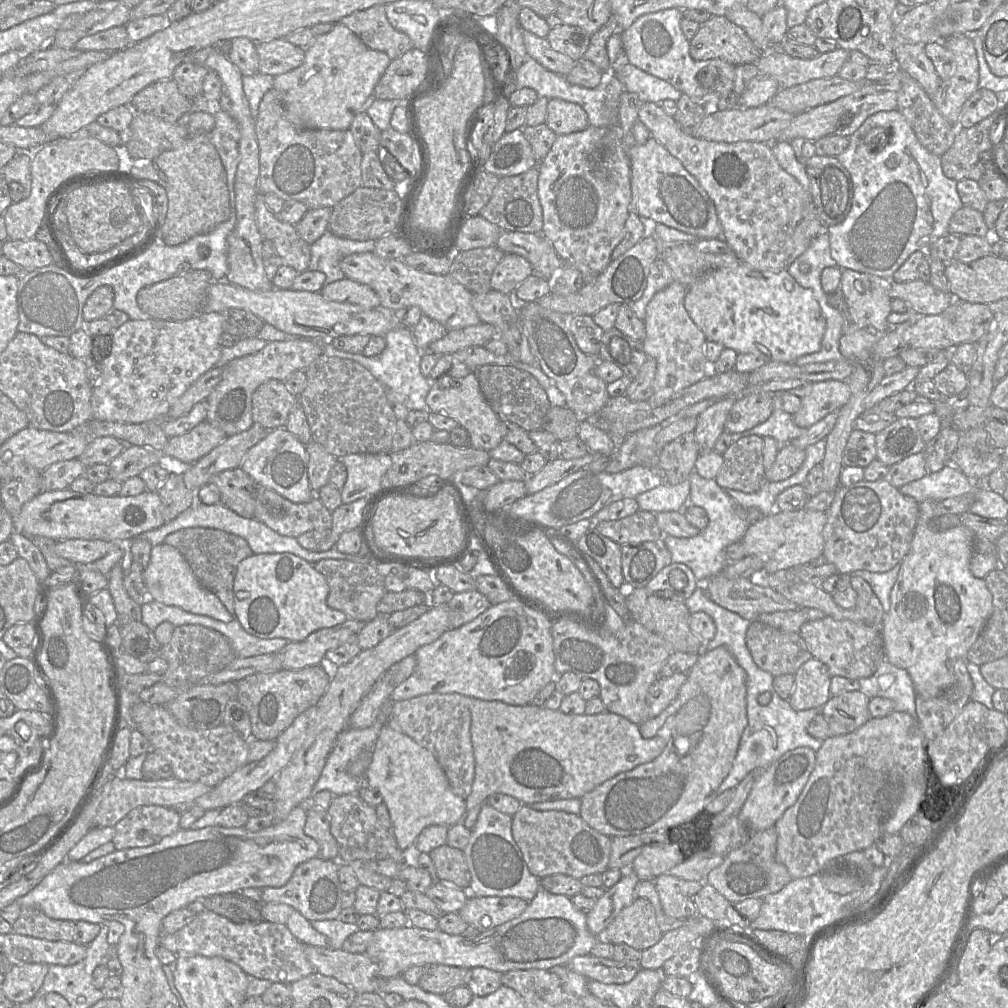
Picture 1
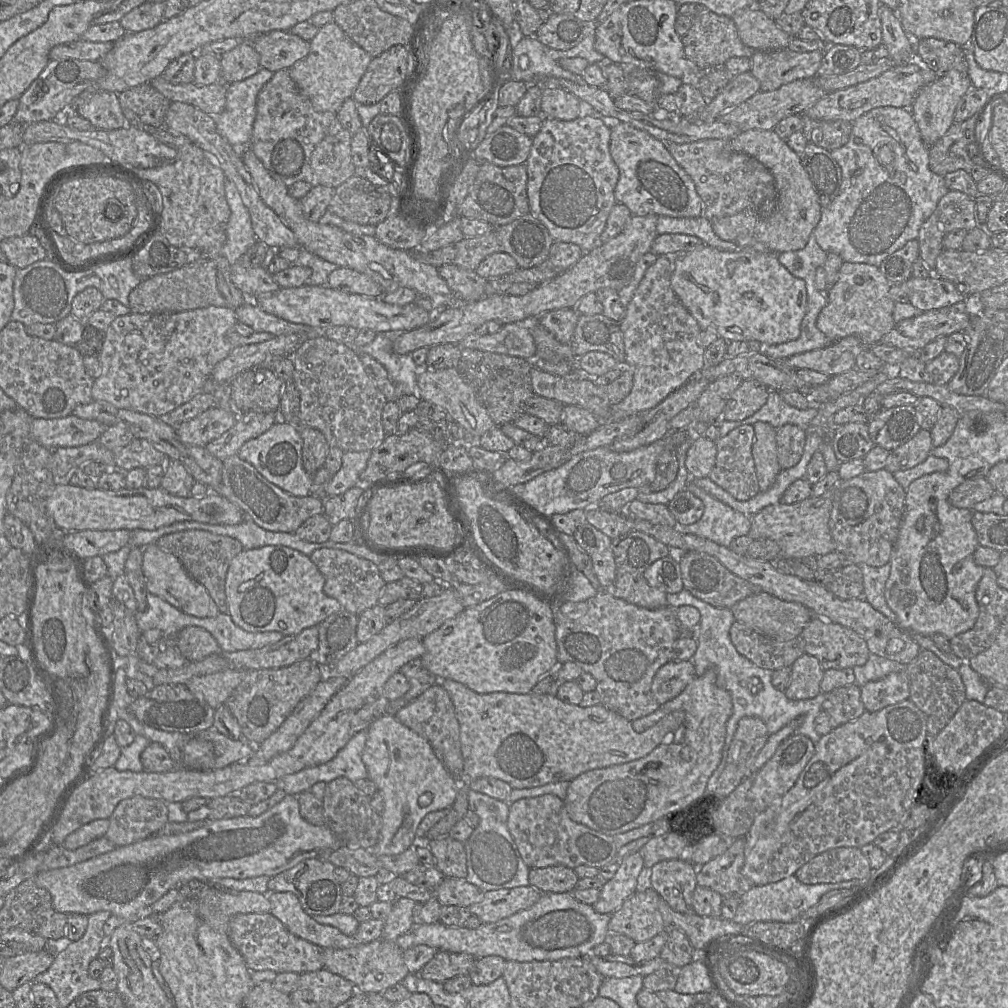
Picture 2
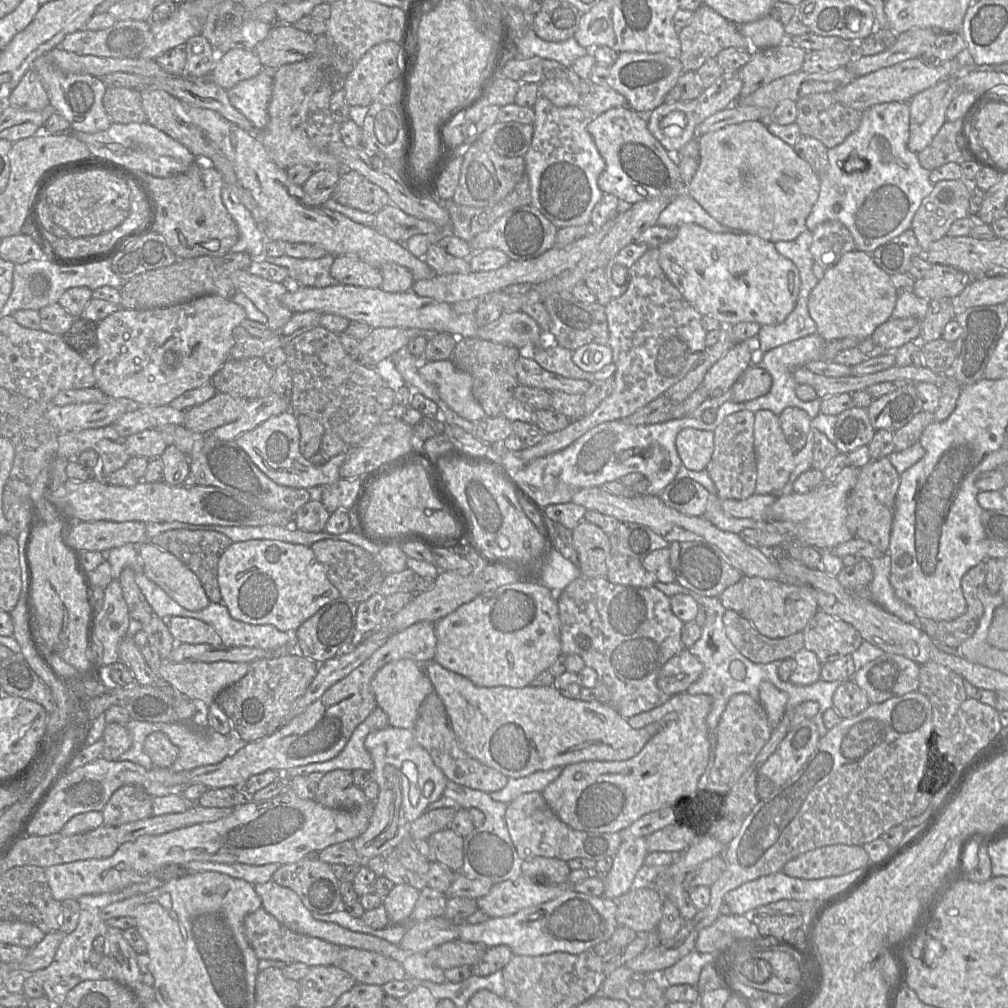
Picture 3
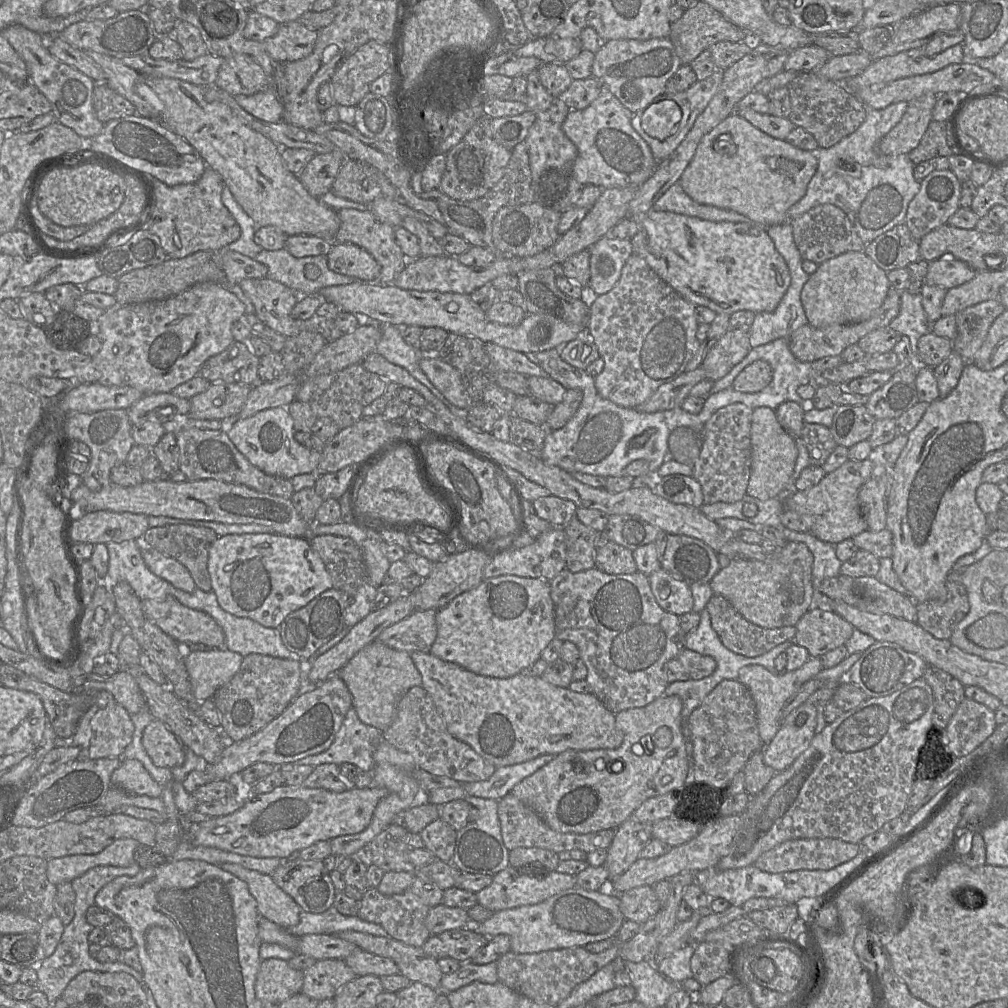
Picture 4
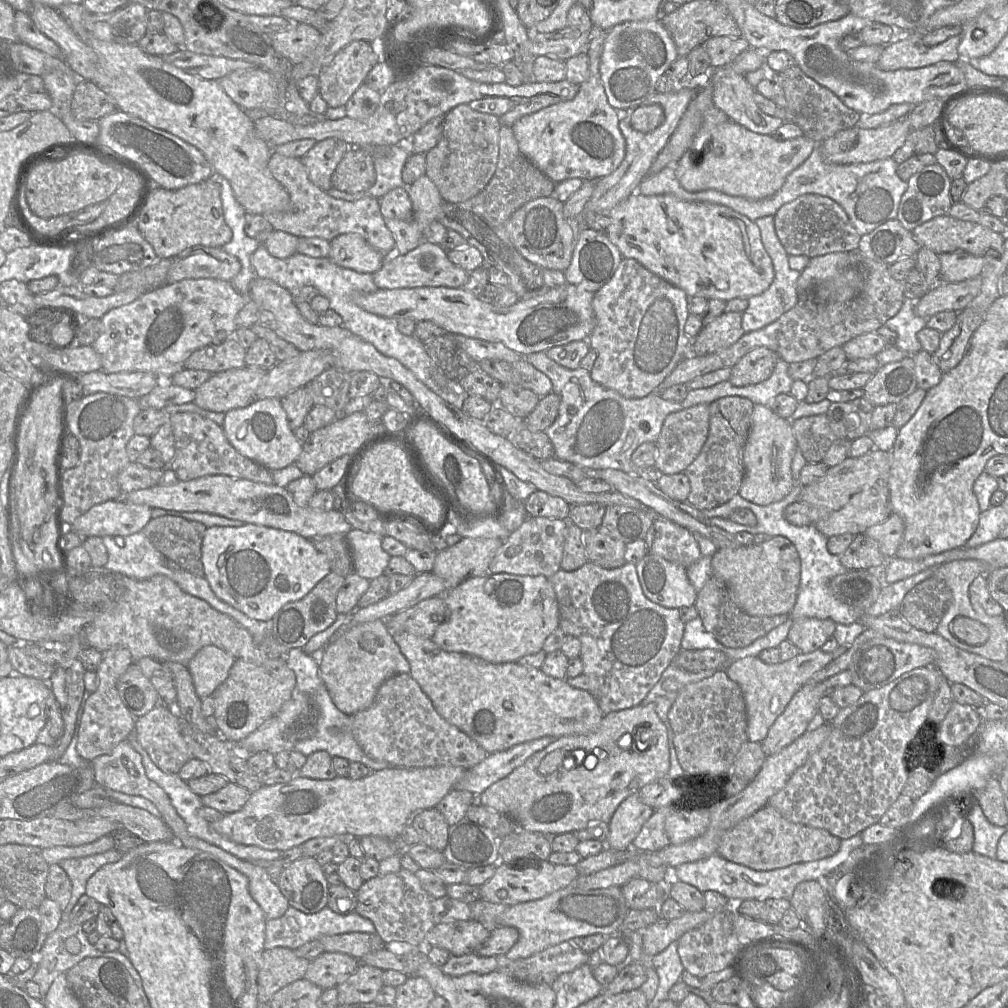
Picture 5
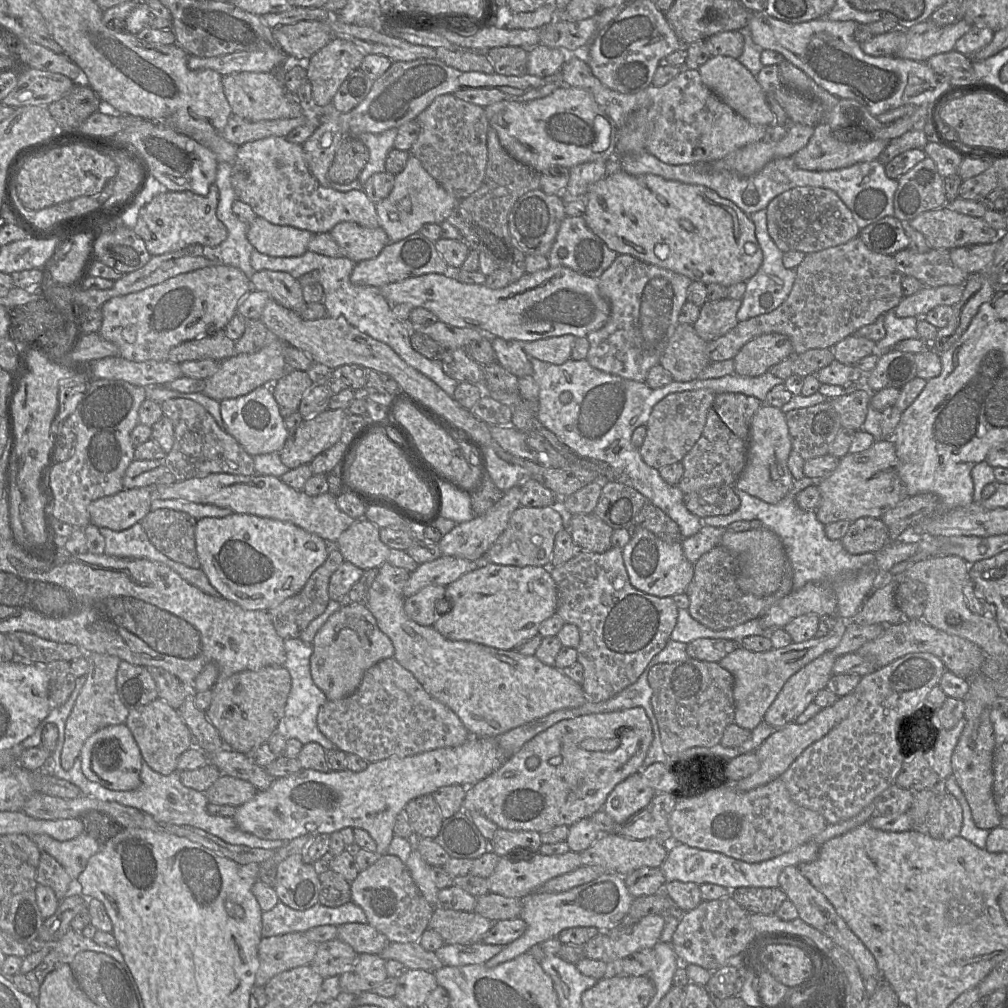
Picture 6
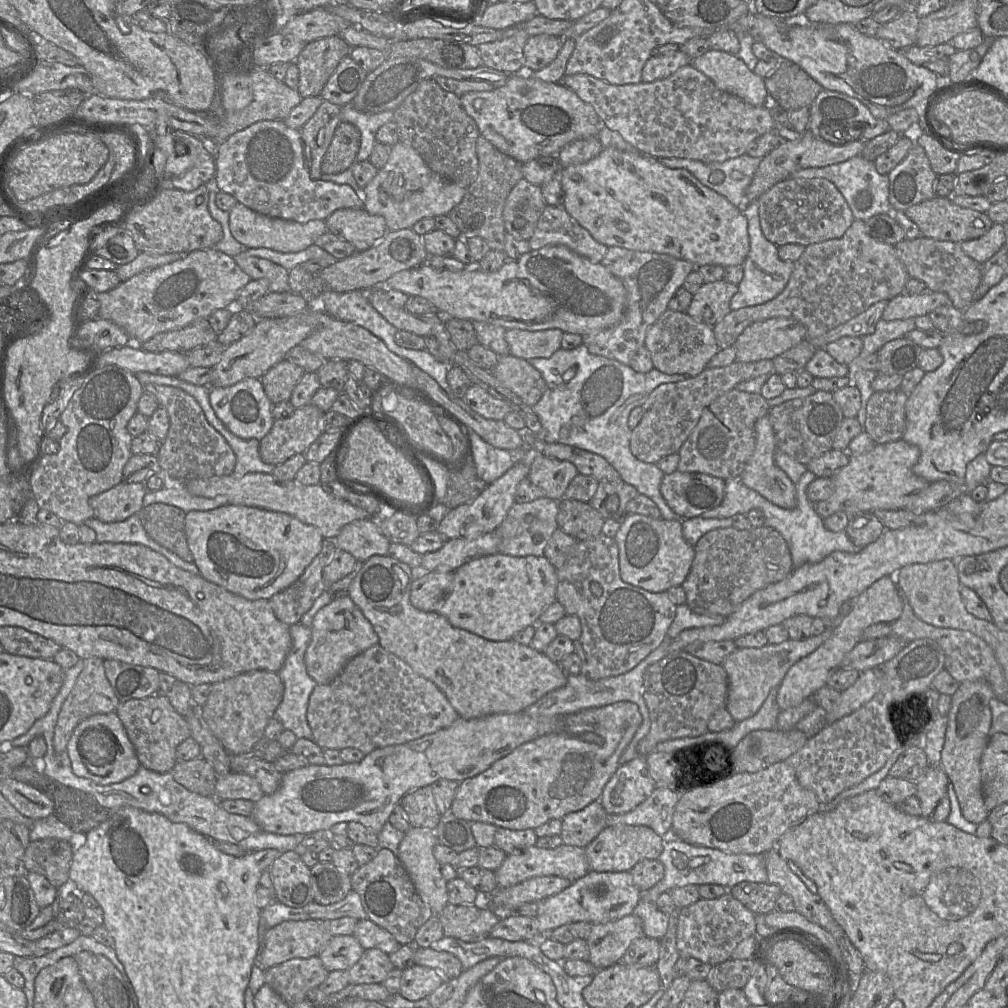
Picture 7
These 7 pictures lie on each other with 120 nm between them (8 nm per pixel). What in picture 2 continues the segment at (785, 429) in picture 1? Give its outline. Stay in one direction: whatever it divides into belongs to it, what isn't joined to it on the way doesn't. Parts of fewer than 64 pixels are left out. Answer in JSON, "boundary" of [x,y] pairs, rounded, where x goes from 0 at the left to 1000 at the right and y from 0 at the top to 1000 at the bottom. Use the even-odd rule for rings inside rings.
{"boundary":[[[763,386],[760,400],[745,414],[735,418],[738,421],[748,422],[756,418],[772,426],[780,421],[788,421],[800,426],[813,410],[812,403],[805,402],[800,406],[792,406],[782,402],[771,387]]]}

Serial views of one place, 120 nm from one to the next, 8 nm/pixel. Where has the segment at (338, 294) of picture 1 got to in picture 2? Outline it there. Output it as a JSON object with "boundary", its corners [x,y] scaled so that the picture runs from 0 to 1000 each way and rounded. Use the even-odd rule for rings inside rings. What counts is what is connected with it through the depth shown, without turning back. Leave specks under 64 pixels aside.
{"boundary":[[[335,265],[325,274],[324,284],[344,291],[380,296],[376,282],[367,274],[353,268]]]}

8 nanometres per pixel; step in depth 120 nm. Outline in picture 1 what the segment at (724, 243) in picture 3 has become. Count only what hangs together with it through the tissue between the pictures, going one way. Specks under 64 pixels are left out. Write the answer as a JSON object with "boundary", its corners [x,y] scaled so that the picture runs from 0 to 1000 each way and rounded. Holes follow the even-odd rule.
{"boundary":[[[735,260],[705,268],[681,286],[680,306],[701,337],[731,350],[756,351],[761,357],[784,360],[812,348],[819,326],[819,317],[807,289],[794,284],[780,269],[755,269]]]}

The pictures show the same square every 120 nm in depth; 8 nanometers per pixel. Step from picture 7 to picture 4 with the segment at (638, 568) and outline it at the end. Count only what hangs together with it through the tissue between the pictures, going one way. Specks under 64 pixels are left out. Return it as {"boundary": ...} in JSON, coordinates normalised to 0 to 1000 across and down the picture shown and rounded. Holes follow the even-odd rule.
{"boundary":[[[657,563],[642,572],[648,590],[657,604],[673,611],[688,606],[688,594],[681,577],[671,574]]]}

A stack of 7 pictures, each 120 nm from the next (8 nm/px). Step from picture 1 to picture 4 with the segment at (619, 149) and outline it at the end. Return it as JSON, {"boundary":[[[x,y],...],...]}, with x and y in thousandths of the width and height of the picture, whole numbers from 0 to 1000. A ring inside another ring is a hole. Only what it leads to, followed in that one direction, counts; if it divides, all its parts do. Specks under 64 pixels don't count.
{"boundary":[[[534,69],[525,72],[522,79],[522,105],[532,116],[521,138],[528,176],[527,184],[531,194],[530,200],[559,211],[570,204],[570,199],[574,196],[577,187],[577,183],[568,175],[568,162],[572,155],[572,147],[558,128],[565,107],[542,89],[535,79]]]}

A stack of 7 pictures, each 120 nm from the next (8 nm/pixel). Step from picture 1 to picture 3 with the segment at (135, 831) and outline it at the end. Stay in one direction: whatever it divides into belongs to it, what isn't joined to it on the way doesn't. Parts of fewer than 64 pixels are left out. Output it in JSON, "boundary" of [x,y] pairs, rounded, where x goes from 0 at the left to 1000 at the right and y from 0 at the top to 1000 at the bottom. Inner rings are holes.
{"boundary":[[[123,779],[117,782],[101,804],[106,819],[119,819],[152,809],[152,792],[143,782]]]}

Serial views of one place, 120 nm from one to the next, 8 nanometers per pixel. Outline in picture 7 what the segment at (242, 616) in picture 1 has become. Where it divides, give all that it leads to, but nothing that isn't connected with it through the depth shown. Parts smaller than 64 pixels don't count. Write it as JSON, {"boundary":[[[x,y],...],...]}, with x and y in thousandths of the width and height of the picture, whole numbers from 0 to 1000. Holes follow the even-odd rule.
{"boundary":[[[231,500],[206,507],[186,508],[184,529],[191,558],[198,570],[246,595],[266,595],[291,579],[316,550],[320,538],[320,532],[314,523],[303,520],[287,510]]]}

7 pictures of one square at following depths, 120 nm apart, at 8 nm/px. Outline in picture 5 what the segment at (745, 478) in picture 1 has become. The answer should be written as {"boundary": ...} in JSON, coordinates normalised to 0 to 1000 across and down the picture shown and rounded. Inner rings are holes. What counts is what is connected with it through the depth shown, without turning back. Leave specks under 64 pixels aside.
{"boundary":[[[720,393],[704,401],[702,434],[692,452],[679,466],[686,482],[682,498],[694,507],[719,500],[733,490],[739,470],[738,443],[748,403],[745,397],[734,393]]]}

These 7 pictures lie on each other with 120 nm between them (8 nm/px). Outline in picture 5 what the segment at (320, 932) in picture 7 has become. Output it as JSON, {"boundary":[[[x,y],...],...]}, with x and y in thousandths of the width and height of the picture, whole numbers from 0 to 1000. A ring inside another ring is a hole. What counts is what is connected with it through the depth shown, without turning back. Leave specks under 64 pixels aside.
{"boundary":[[[284,939],[262,942],[255,976],[256,994],[267,995],[270,988],[282,978],[302,970],[309,953],[297,949]]]}

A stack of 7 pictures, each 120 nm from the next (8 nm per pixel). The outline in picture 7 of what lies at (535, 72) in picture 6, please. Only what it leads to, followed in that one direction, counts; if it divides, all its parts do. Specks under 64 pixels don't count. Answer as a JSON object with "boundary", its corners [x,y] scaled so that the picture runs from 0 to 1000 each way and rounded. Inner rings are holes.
{"boundary":[[[535,34],[525,36],[520,46],[520,66],[533,70],[545,64],[554,55],[559,39],[554,36]]]}

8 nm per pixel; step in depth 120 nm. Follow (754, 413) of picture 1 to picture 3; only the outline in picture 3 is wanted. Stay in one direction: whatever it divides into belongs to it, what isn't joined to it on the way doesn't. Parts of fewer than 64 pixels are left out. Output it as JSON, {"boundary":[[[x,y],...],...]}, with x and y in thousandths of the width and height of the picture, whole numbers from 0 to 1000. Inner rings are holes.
{"boundary":[[[744,363],[725,385],[725,398],[735,400],[758,393],[765,381],[765,373],[759,366]]]}

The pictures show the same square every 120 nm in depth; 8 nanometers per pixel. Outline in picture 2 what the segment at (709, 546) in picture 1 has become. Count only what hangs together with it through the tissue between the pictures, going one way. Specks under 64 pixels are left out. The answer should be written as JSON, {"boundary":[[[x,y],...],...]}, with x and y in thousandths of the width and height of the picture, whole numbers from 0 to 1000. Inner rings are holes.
{"boundary":[[[685,476],[682,485],[698,500],[698,508],[693,517],[682,523],[675,523],[678,527],[700,535],[703,535],[715,542],[723,543],[728,535],[743,530],[745,523],[745,513],[728,506],[723,501],[710,495]]]}

